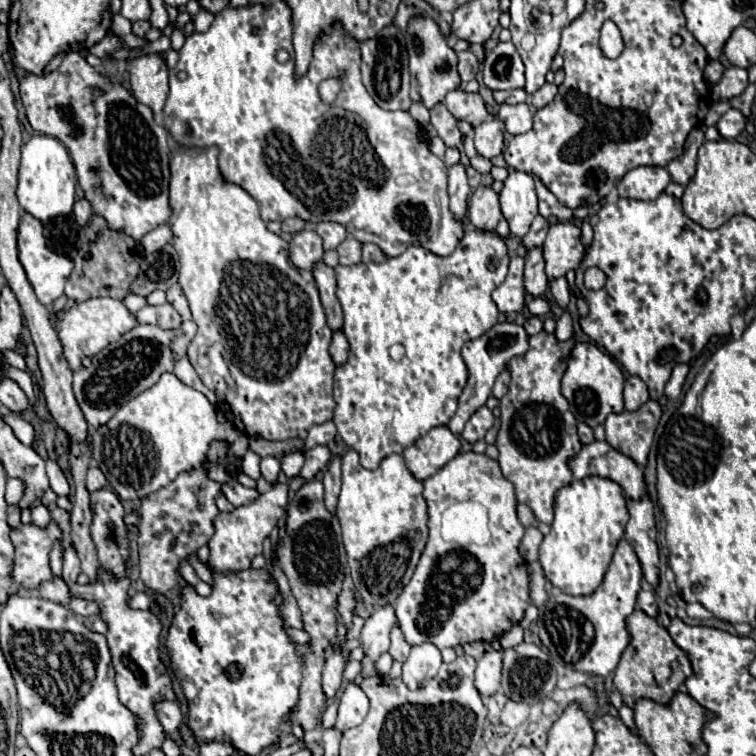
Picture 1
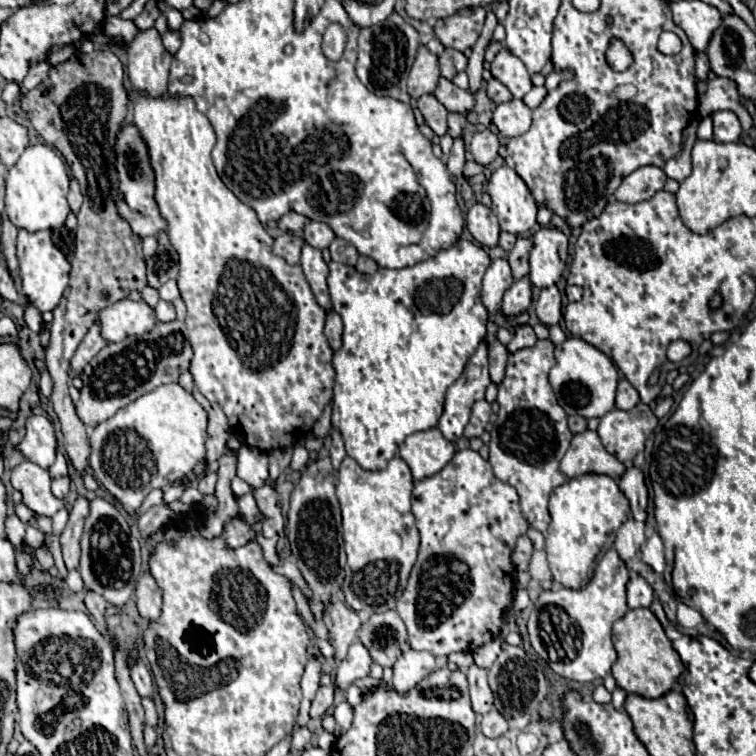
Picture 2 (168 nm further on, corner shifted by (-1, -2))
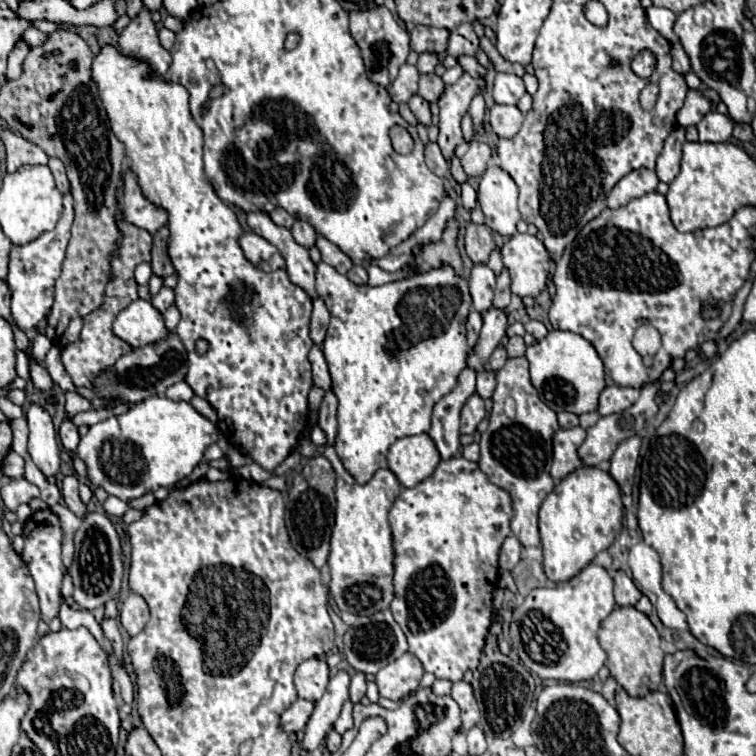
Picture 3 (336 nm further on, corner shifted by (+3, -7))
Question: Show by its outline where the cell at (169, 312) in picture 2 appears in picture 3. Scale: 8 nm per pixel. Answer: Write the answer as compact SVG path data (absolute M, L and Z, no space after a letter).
M162 287L160 293L156 297L152 297L152 305L156 311L164 313L170 305L174 305L174 291L168 289L168 287Z

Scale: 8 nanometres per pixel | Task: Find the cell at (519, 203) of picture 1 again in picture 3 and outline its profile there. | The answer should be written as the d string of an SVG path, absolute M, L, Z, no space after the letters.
M488 167L478 189L478 203L484 211L484 223L500 233L512 237L516 223L522 219L518 211L518 187L512 177L500 167Z

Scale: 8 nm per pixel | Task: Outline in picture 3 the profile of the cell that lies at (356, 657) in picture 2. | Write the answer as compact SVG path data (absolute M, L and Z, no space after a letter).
M340 669L334 677L330 677L328 687L314 703L314 715L310 717L310 723L306 725L306 735L302 739L302 747L308 751L316 751L324 739L324 735L332 729L334 721L338 719L344 701L348 701L348 689L350 689L350 675L348 671Z

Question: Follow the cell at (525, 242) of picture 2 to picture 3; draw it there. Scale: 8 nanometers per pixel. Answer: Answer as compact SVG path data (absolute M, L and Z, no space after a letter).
M504 269L500 275L498 275L498 283L496 283L496 291L494 291L494 307L508 307L510 305L510 297L512 297L512 291L510 291L510 273L508 269Z

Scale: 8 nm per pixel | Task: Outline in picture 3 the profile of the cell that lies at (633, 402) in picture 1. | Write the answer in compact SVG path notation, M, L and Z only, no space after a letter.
M612 385L606 387L600 395L600 405L598 405L598 413L600 415L612 415L612 413L622 413L624 409L628 409L630 405L636 403L640 391L638 389L630 389L630 387L620 387L620 385Z

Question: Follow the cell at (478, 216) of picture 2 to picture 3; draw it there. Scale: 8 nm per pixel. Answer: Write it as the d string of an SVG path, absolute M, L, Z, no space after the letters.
M470 223L466 227L466 253L474 263L488 263L490 253L494 251L496 243L494 243L494 231L490 227L486 227L484 223L476 225Z

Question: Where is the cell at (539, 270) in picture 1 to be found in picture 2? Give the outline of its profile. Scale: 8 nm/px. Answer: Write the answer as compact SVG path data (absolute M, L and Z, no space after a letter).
M524 276L522 280L518 280L516 284L512 284L504 298L502 298L502 306L500 306L500 312L506 316L506 318L512 318L520 312L524 312L532 302L532 284L528 280L528 276Z

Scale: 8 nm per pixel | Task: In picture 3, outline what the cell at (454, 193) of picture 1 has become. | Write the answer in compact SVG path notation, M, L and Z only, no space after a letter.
M464 73L458 83L444 89L444 95L438 101L440 107L438 147L442 149L446 161L454 157L454 149L464 141L460 119L468 111L474 93L480 91L482 87L484 87L482 79L472 79L468 73Z

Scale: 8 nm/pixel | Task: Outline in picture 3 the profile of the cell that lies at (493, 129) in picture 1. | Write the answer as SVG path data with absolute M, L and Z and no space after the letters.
M470 141L470 149L466 151L466 155L462 157L462 167L470 177L478 177L486 171L486 165L490 161L492 149L488 143L480 143L480 141Z

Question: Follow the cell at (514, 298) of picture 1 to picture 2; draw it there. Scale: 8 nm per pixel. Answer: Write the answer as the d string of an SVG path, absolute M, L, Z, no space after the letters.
M500 258L494 260L486 274L484 274L484 282L482 282L482 304L486 306L486 310L492 314L498 312L500 302L504 292L512 286L512 274L510 274L510 264Z

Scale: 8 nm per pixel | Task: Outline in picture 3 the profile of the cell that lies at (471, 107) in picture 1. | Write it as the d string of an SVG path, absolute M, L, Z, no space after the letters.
M430 73L430 75L420 75L420 89L418 95L422 95L426 101L430 103L438 103L438 99L444 93L444 83L438 75Z

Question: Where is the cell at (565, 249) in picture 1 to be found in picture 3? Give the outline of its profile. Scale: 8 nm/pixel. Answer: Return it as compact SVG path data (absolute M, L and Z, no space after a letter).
M516 233L502 247L504 267L512 275L512 293L518 297L538 297L546 289L552 259L544 243L530 233Z

